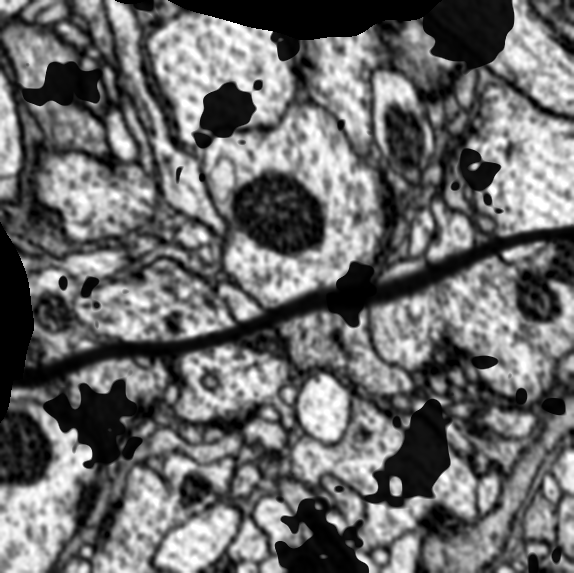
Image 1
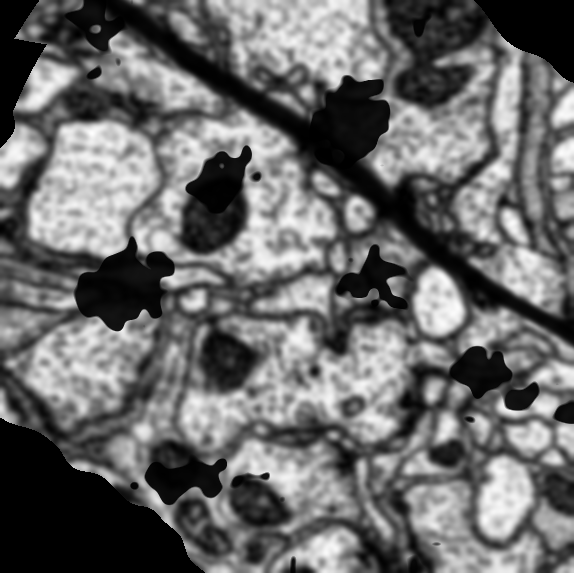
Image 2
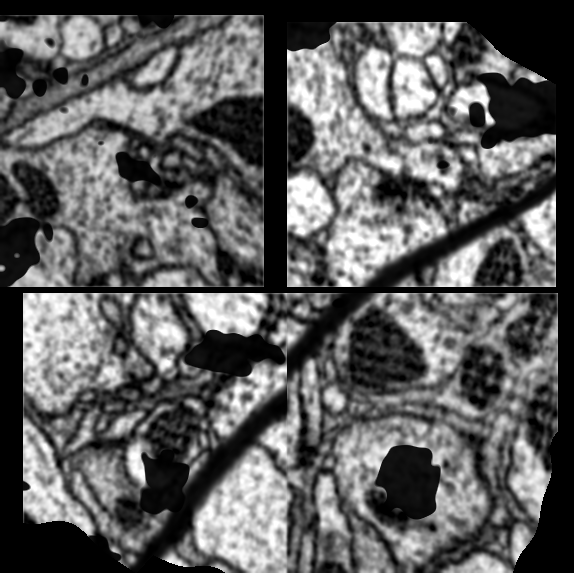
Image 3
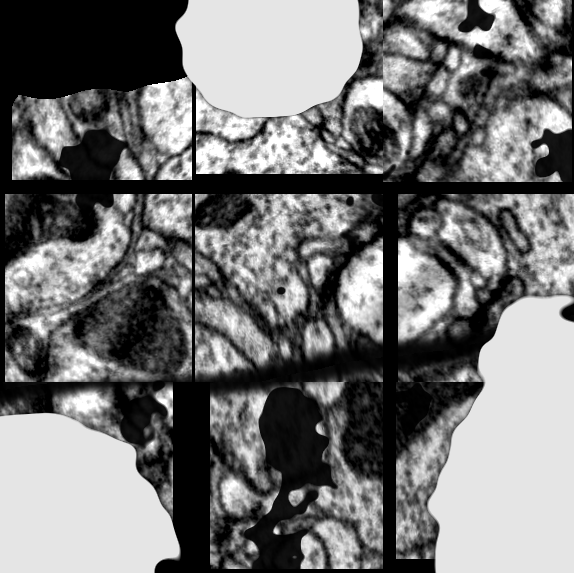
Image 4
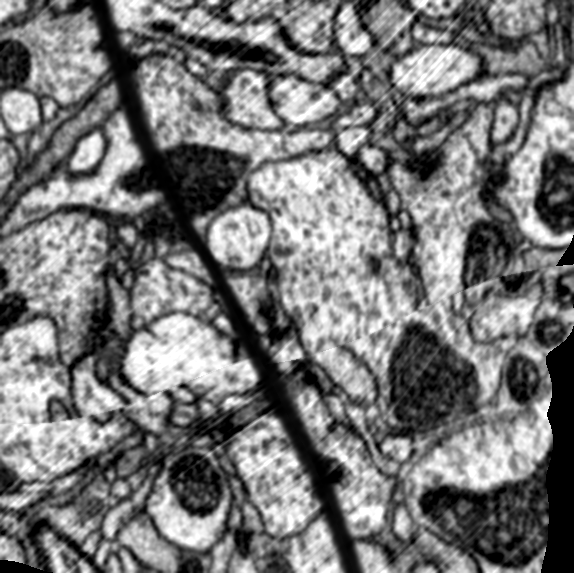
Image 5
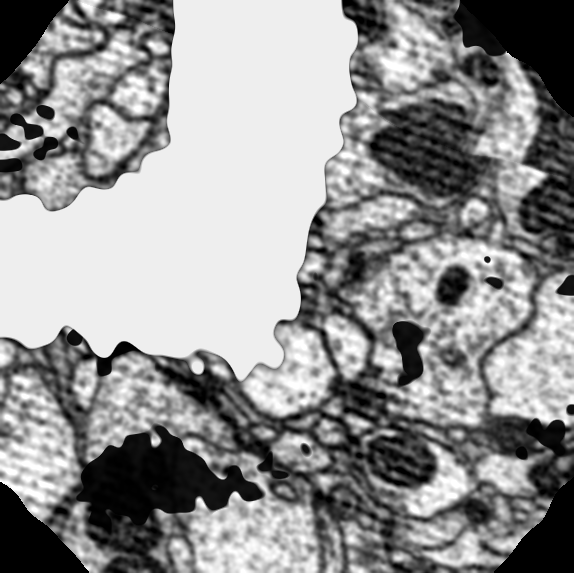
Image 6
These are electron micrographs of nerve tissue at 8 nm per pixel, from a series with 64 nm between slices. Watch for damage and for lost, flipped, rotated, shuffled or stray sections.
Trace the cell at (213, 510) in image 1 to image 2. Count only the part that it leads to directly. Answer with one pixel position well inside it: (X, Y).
(508, 493)

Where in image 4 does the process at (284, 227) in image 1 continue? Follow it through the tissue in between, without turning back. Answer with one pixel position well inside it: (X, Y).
(250, 207)

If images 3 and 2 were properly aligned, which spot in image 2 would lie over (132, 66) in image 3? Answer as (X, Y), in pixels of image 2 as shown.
(521, 194)

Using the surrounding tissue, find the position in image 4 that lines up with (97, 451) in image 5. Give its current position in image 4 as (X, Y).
(482, 155)

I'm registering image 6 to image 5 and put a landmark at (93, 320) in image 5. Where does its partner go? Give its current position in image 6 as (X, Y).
(206, 404)

